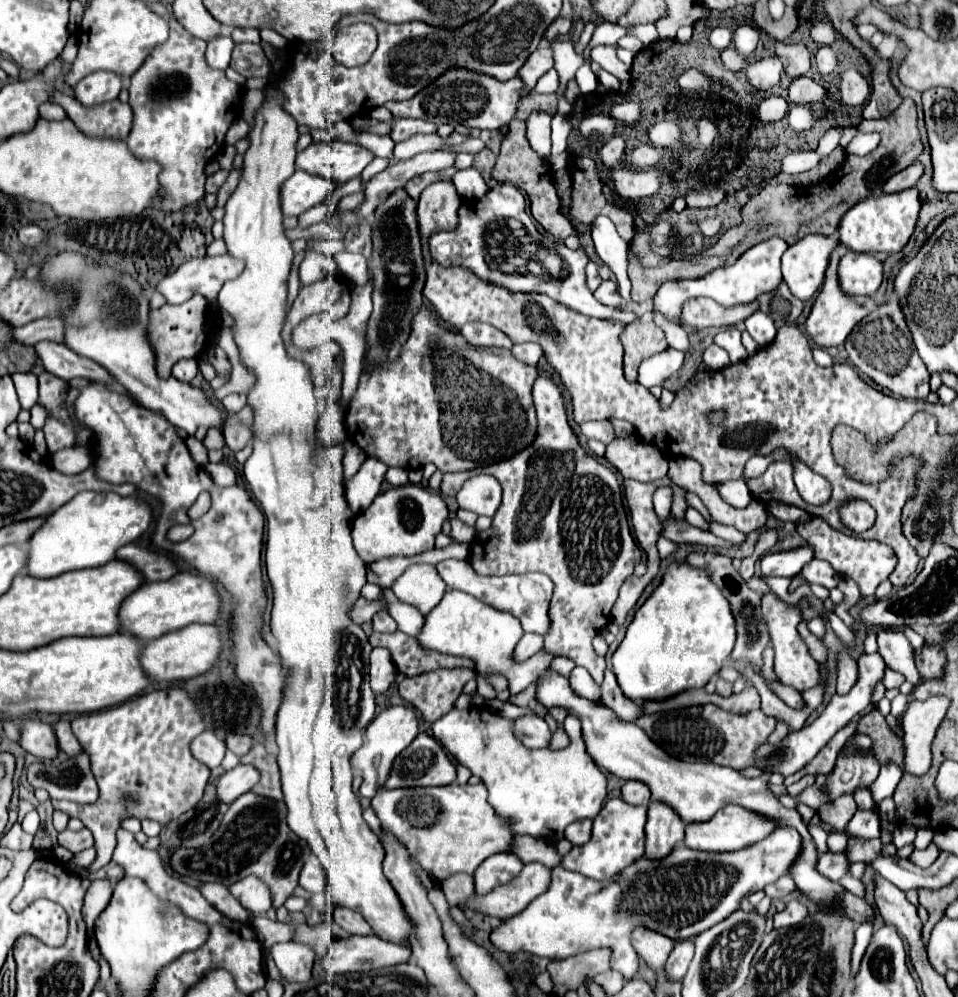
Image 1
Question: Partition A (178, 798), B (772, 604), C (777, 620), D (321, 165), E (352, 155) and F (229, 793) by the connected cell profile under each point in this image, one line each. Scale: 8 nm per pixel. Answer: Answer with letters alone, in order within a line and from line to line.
A
B C
D E
F

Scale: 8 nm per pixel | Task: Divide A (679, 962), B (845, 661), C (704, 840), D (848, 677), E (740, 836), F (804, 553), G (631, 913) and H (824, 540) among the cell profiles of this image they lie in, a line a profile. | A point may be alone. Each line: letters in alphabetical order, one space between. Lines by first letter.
A
B D
C E
F
G
H

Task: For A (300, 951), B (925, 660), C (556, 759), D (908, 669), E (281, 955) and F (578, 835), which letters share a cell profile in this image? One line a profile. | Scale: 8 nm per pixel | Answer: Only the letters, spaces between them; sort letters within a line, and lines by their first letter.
A E
B
C
D
F

